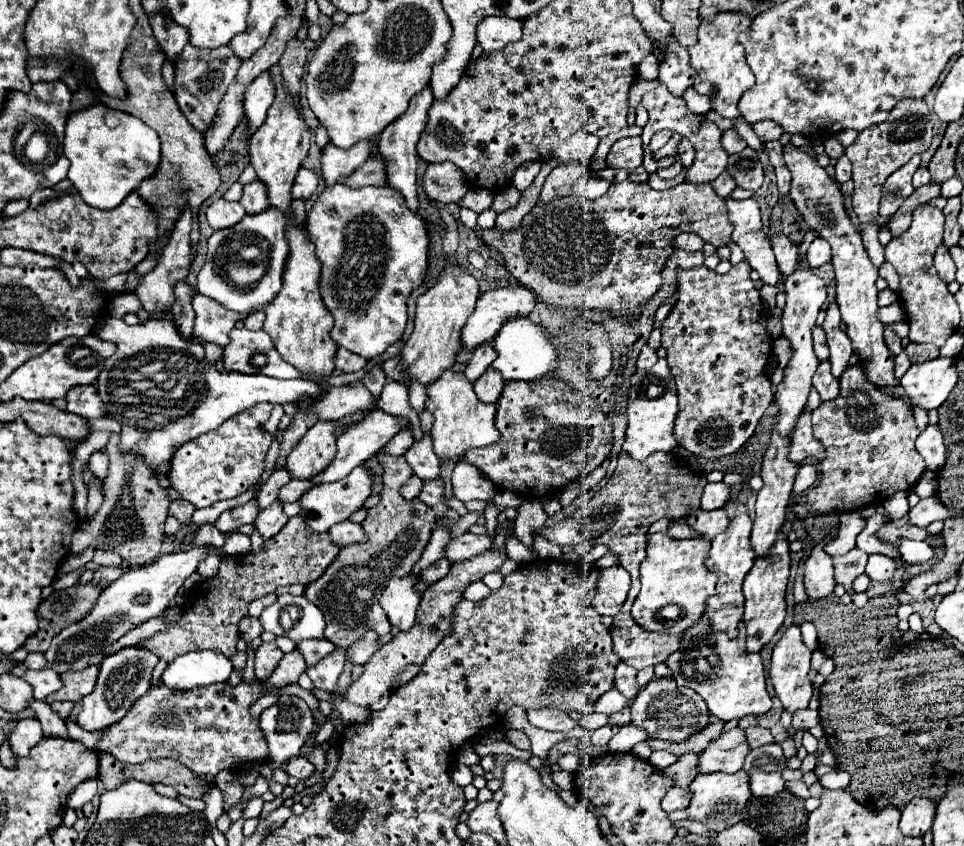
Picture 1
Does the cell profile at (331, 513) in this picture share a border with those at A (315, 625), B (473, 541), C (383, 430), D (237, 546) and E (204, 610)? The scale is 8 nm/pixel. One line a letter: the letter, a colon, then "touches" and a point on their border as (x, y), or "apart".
A: apart
B: apart
C: touches (339, 479)
D: apart
E: touches (309, 528)

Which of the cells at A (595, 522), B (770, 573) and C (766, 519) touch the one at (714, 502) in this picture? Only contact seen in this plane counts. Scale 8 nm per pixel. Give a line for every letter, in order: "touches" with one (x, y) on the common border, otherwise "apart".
A: touches (701, 494)
B: apart
C: apart

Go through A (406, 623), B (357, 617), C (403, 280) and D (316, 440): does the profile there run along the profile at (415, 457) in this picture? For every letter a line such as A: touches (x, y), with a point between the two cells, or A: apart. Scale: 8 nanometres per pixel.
A: apart
B: touches (408, 464)
C: apart
D: apart

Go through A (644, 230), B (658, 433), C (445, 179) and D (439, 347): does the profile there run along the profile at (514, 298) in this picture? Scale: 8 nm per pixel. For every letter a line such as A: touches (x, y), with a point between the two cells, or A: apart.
A: touches (528, 288)
B: apart
C: apart
D: touches (466, 321)

